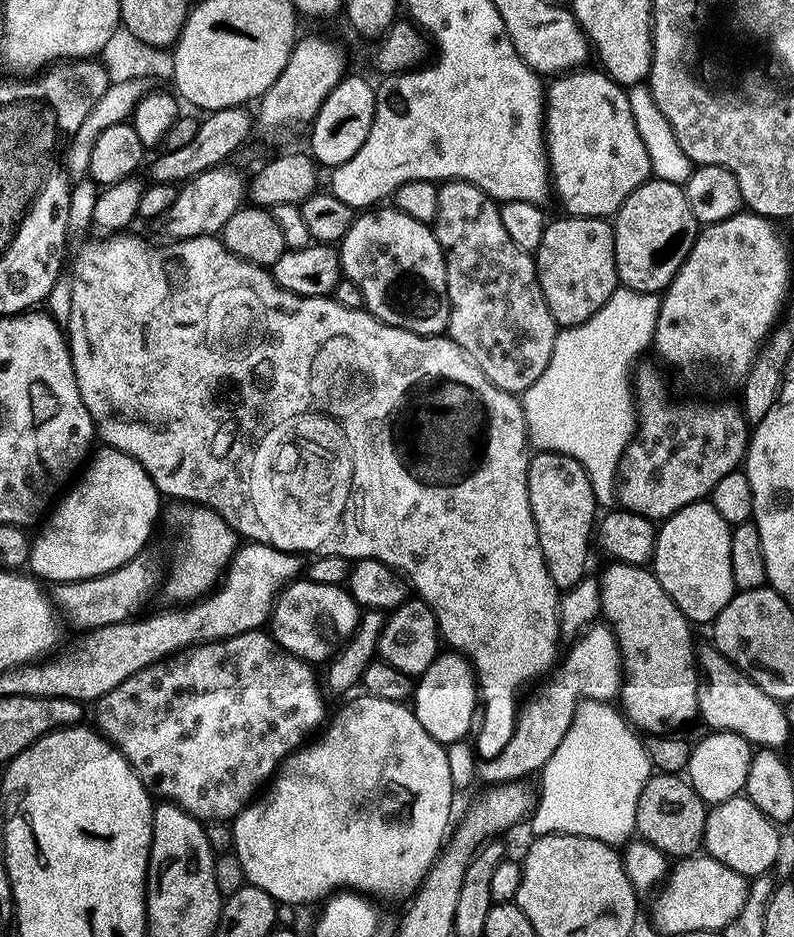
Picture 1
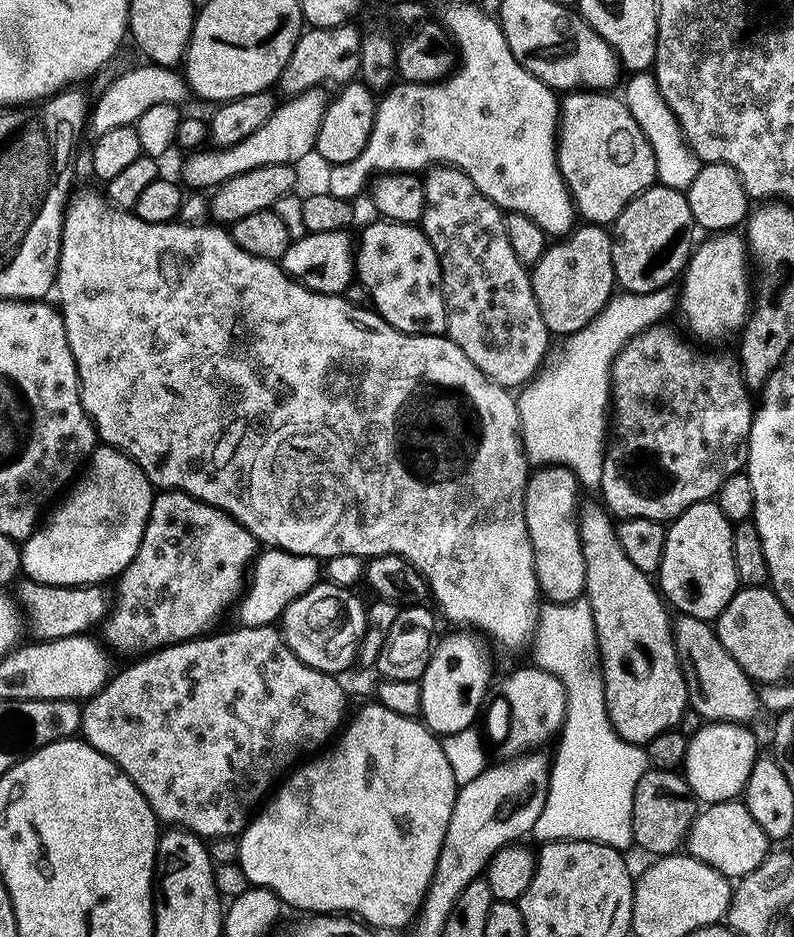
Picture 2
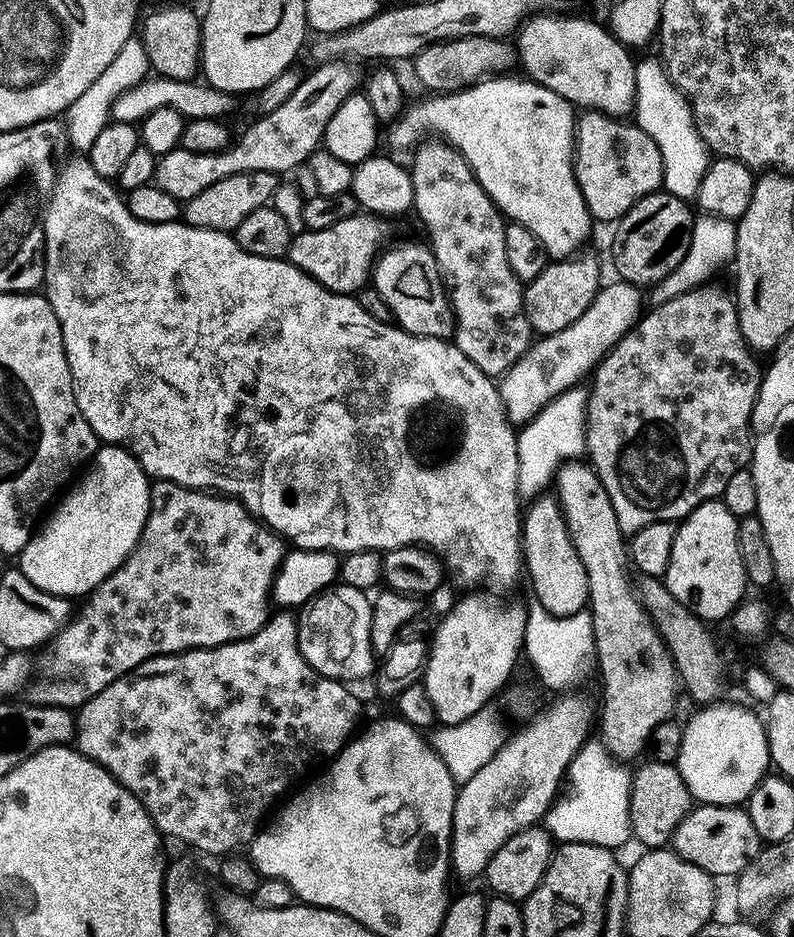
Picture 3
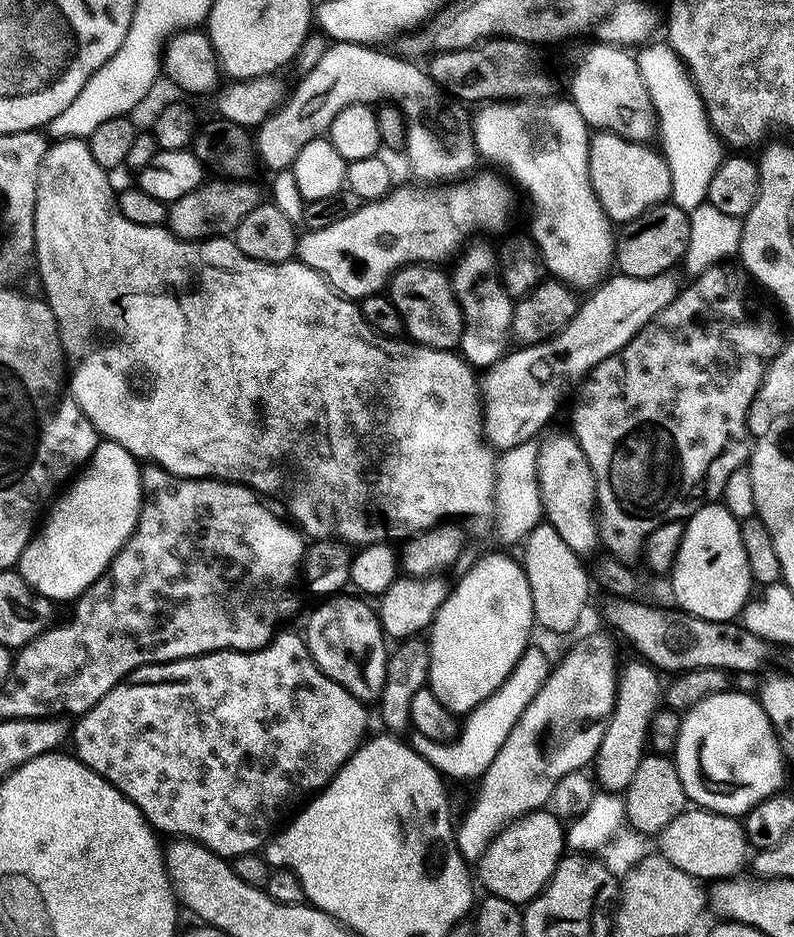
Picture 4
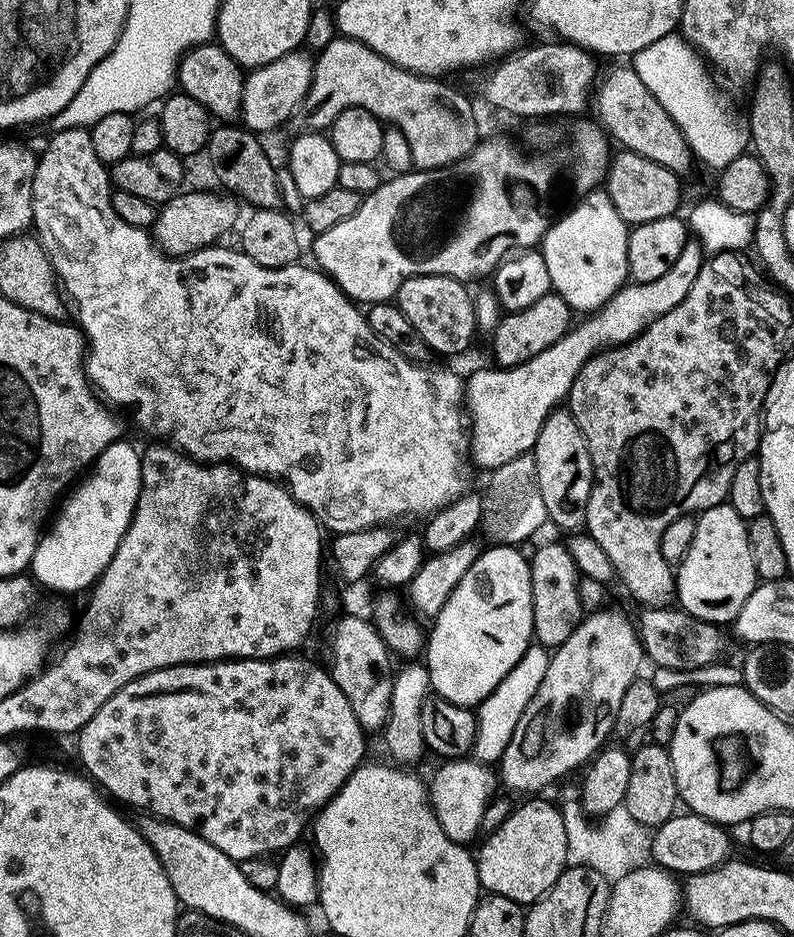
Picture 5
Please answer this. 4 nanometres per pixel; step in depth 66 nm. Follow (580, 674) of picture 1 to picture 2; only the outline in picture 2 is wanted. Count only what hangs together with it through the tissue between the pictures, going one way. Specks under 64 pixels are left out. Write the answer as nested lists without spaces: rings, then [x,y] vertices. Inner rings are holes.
[[[535,666],[516,668],[504,680],[502,699],[508,703],[510,710],[510,730],[503,744],[499,745],[501,757],[511,758],[535,752],[543,749],[543,744],[551,745],[559,737],[564,726],[564,716],[568,712],[568,699],[562,682],[558,682],[554,674]]]

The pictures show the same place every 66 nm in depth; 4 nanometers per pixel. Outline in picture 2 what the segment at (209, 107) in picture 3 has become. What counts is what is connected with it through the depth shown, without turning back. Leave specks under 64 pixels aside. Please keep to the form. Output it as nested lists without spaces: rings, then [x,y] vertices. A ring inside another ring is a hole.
[[[140,62],[137,68],[132,68],[129,72],[122,73],[117,80],[109,82],[97,102],[95,100],[86,128],[87,131],[92,131],[93,137],[98,137],[117,126],[135,126],[138,118],[146,114],[146,110],[163,104],[183,105],[187,96],[190,96],[190,89],[183,71],[151,62]]]

